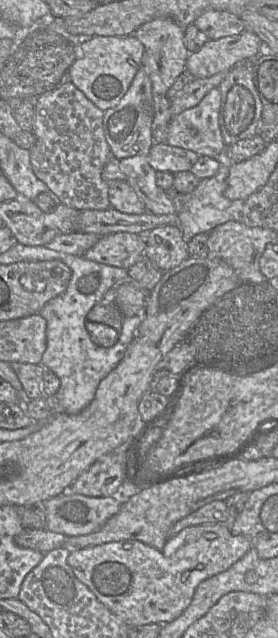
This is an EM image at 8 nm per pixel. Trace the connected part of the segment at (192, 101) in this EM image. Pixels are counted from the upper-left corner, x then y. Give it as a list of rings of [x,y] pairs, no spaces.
[[[222,72],[210,78],[194,78],[171,100],[173,116],[199,104],[208,92],[213,88],[219,88],[226,75],[227,72]]]

